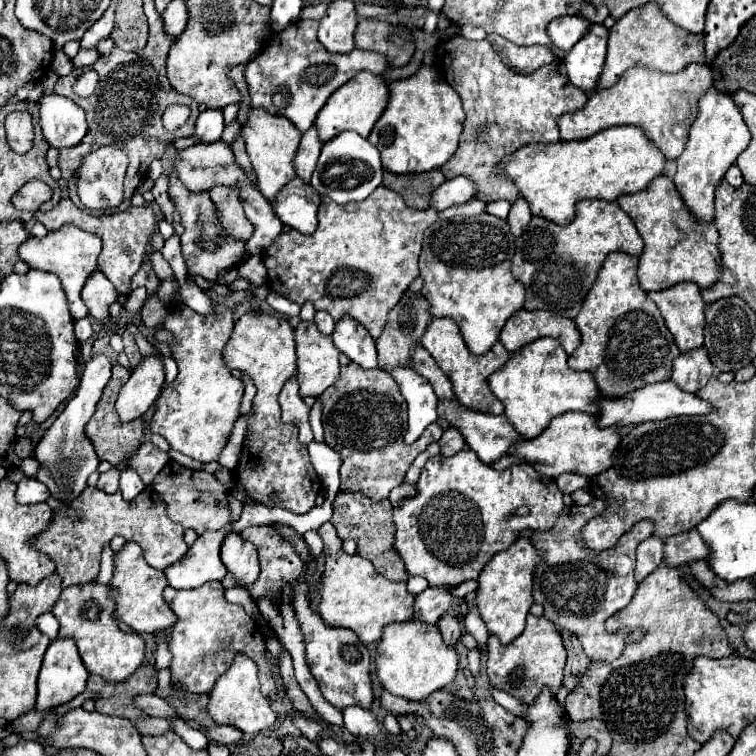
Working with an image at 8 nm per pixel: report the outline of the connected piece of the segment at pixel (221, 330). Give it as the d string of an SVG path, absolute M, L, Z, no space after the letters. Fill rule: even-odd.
M171 303L167 311L169 313L159 327L175 337L169 349L179 373L173 383L163 385L161 395L155 401L155 413L149 429L151 433L165 437L175 451L199 463L217 461L219 453L229 441L233 421L239 417L239 405L243 397L243 381L231 375L221 357L221 351L235 325L233 311L223 303L213 303L213 313L209 315L195 313L189 307L171 309Z

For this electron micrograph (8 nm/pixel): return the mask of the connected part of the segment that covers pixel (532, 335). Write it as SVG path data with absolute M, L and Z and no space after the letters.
M519 309L507 319L501 331L501 343L509 353L541 337L557 339L567 351L567 355L571 355L581 343L581 333L575 321L557 313L549 313L549 311Z

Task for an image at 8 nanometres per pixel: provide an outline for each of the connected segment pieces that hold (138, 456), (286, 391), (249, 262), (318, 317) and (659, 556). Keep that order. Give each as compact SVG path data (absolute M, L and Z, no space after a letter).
M143 443L133 453L133 457L127 459L125 467L137 469L139 477L149 485L155 479L155 475L167 465L167 461L169 461L169 455L167 453L161 453L153 443Z
M291 377L279 393L279 403L283 411L283 421L299 427L299 441L309 445L313 441L313 431L309 425L309 407L303 403L299 395L299 383Z
M251 255L249 259L245 259L239 265L239 277L247 277L255 287L263 285L267 281L267 269L265 269L261 257L259 255Z
M317 311L315 313L315 323L317 323L317 329L323 335L331 335L333 329L335 329L335 321L333 321L333 317L327 311Z
M649 537L637 547L637 567L635 579L643 581L649 573L653 573L663 563L663 541L659 537Z

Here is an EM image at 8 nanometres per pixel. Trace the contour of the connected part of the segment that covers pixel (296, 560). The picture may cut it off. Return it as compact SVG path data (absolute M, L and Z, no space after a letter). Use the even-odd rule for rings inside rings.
M261 525L261 527L247 527L241 531L241 537L251 541L257 551L259 551L259 561L261 561L261 575L259 579L249 585L249 595L253 597L253 601L257 603L259 611L263 617L269 619L271 629L275 631L277 639L281 641L281 645L291 653L293 663L295 663L295 677L297 683L301 685L303 693L307 695L309 703L313 705L313 709L319 713L319 717L331 725L343 727L343 713L335 707L329 705L329 701L321 695L319 685L315 681L315 677L311 677L311 671L305 663L305 651L303 651L303 635L299 631L297 619L295 619L295 609L293 609L293 587L297 587L297 579L303 573L303 561L299 557L299 553L295 553L295 545L291 545L291 541L287 541L285 537L281 537L271 525Z

